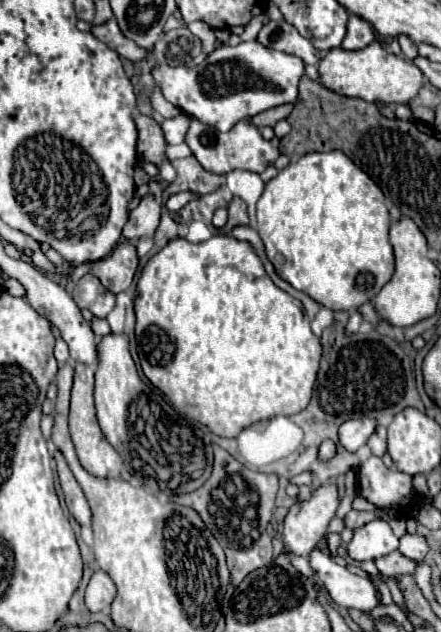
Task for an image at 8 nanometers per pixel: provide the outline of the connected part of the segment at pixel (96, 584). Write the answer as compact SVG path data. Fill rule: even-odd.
M96 571L86 587L86 607L92 613L98 613L98 611L104 613L112 605L114 597L116 597L114 581L104 571Z

